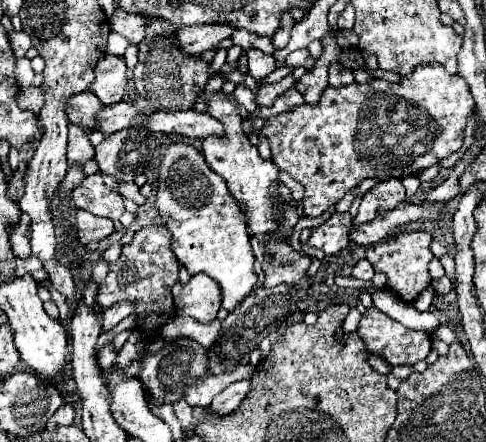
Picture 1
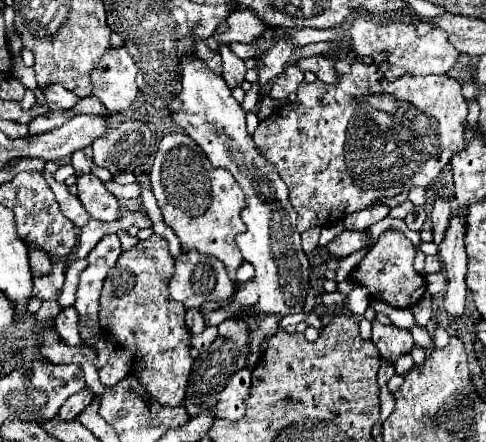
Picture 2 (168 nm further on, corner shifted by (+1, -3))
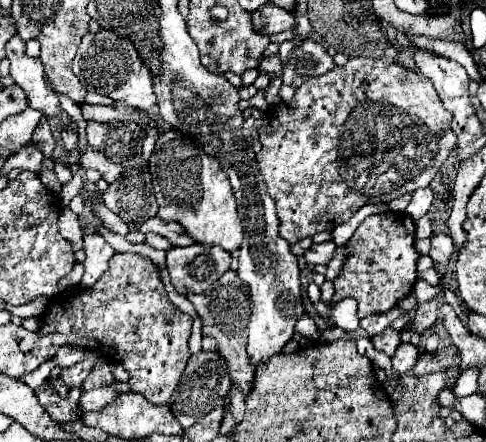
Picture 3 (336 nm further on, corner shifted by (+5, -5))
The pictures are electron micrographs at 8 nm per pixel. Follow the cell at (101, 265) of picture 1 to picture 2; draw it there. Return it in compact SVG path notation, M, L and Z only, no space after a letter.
M106 235L88 253L88 267L80 273L80 283L76 291L74 309L78 311L78 331L84 343L96 343L102 335L98 321L100 313L100 291L108 269L118 261L120 239L118 235Z

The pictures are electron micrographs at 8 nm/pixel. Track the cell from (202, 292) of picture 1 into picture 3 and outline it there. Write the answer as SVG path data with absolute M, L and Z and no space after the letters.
M200 243L172 247L166 257L172 283L180 293L208 291L212 283L230 269L230 261L230 253L222 247L202 247Z

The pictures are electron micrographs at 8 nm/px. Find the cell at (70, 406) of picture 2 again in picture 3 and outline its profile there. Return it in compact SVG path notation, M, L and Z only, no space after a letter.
M102 387L102 389L94 389L94 391L88 391L80 397L80 405L84 411L98 411L106 405L110 405L112 399L116 399L120 391L116 391L114 387Z

